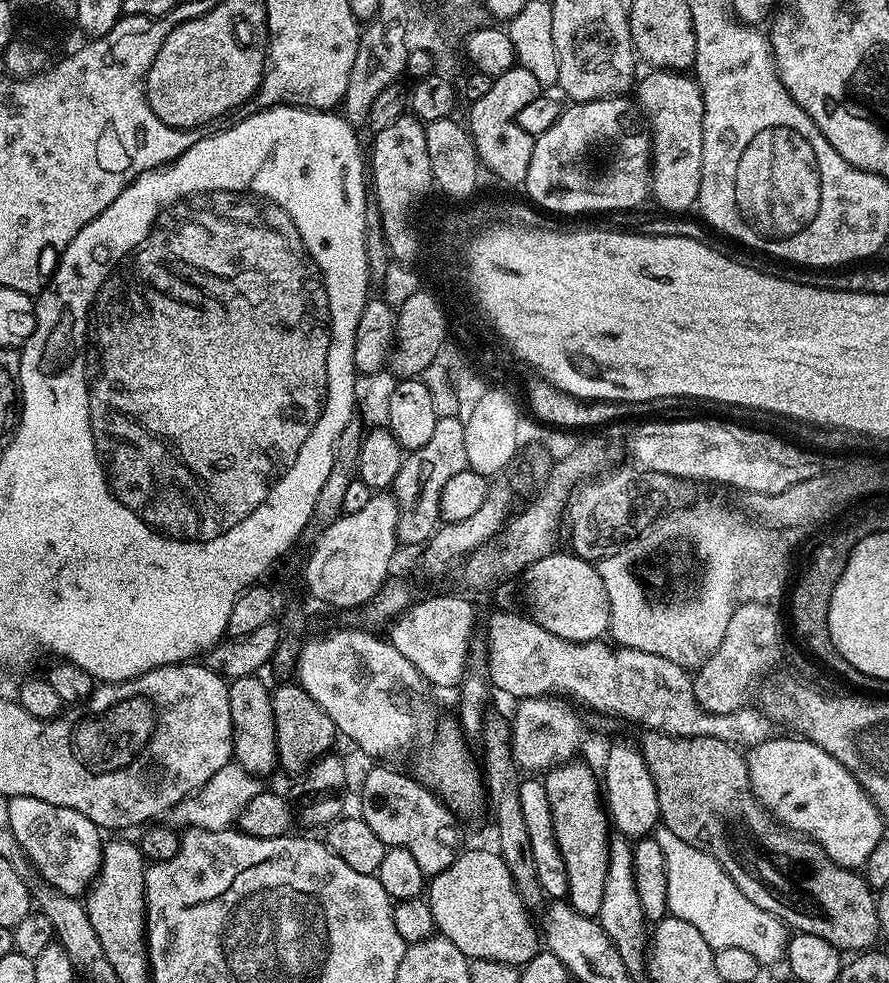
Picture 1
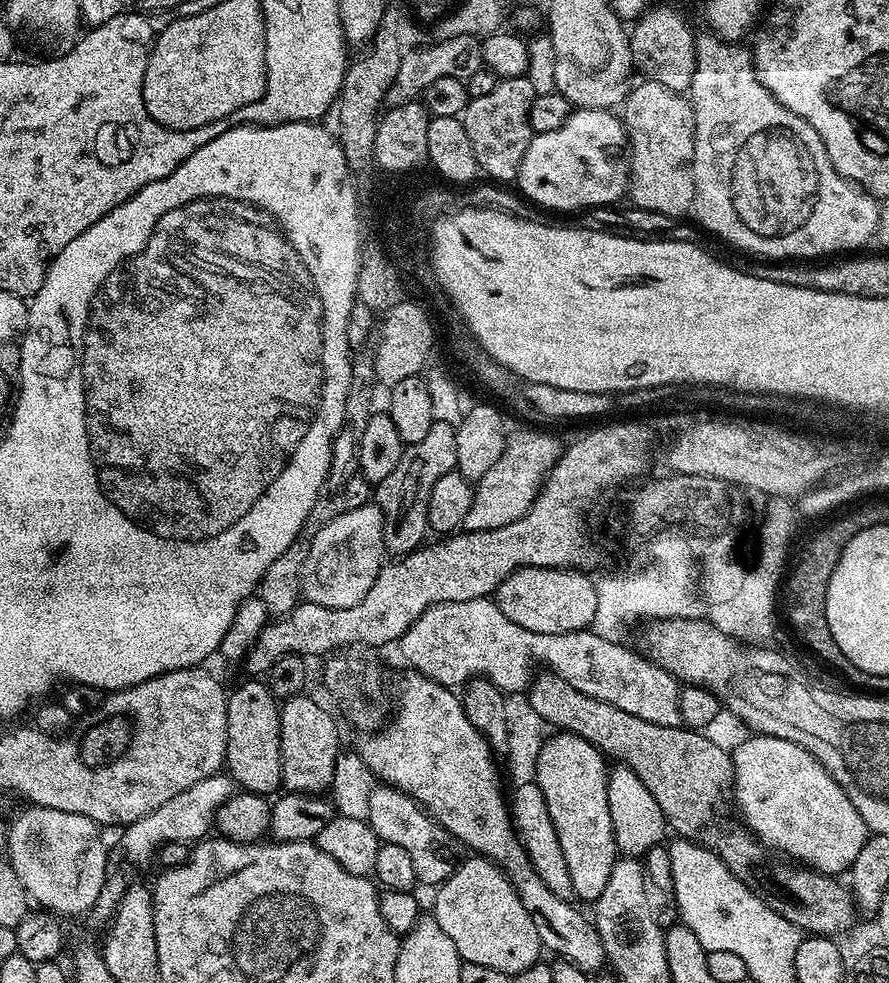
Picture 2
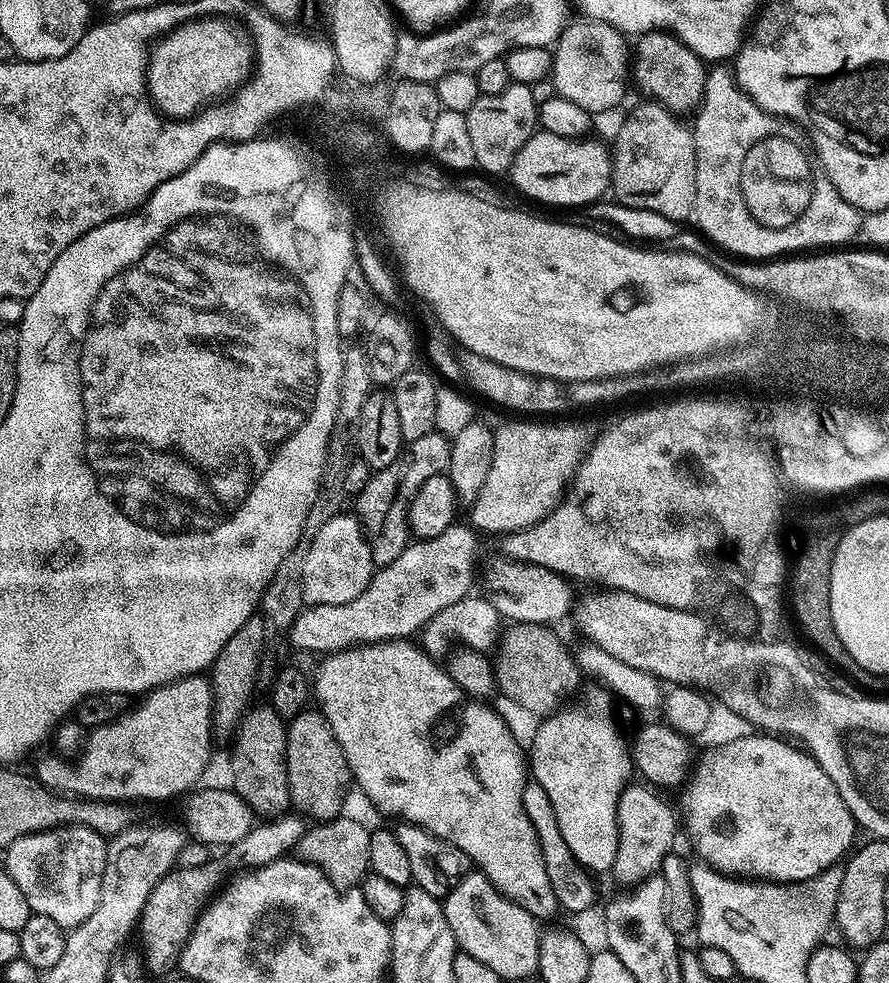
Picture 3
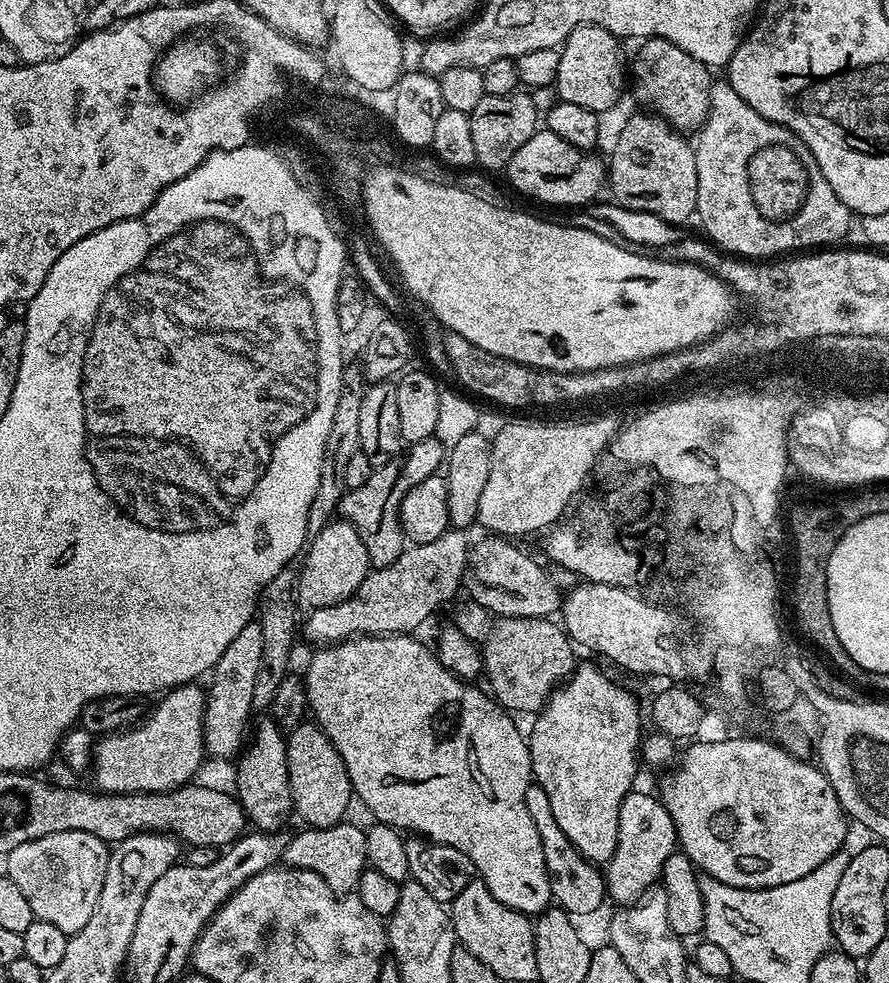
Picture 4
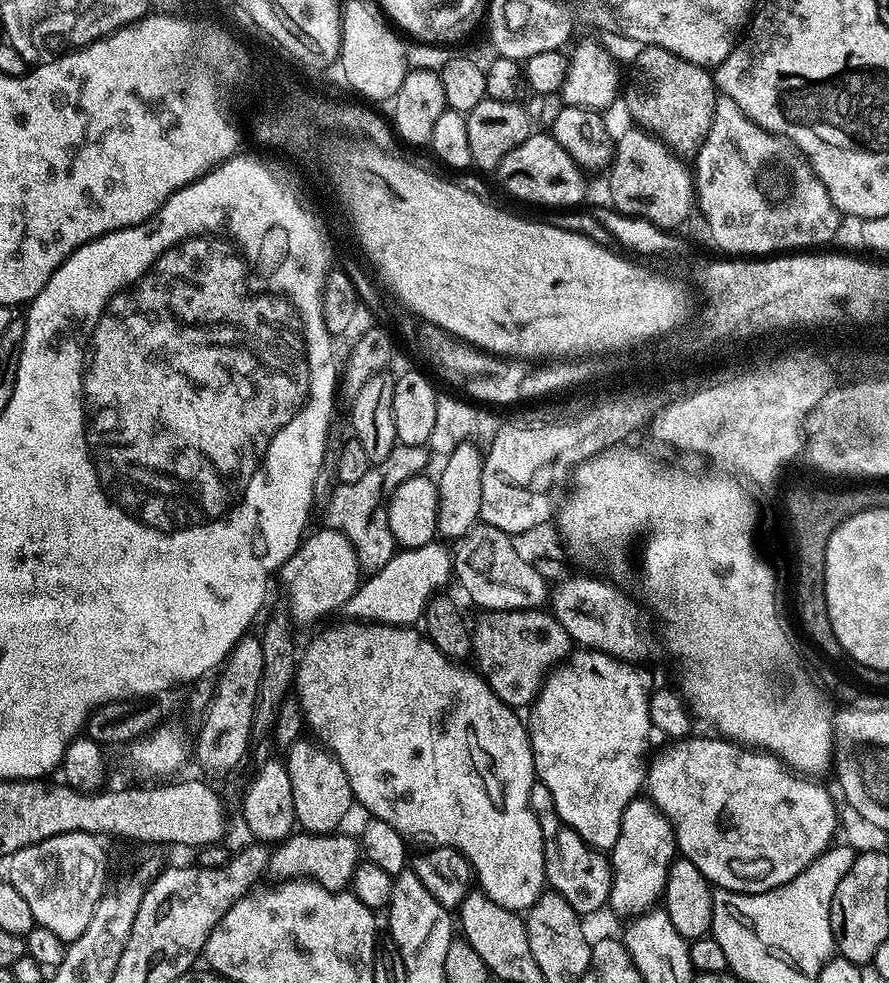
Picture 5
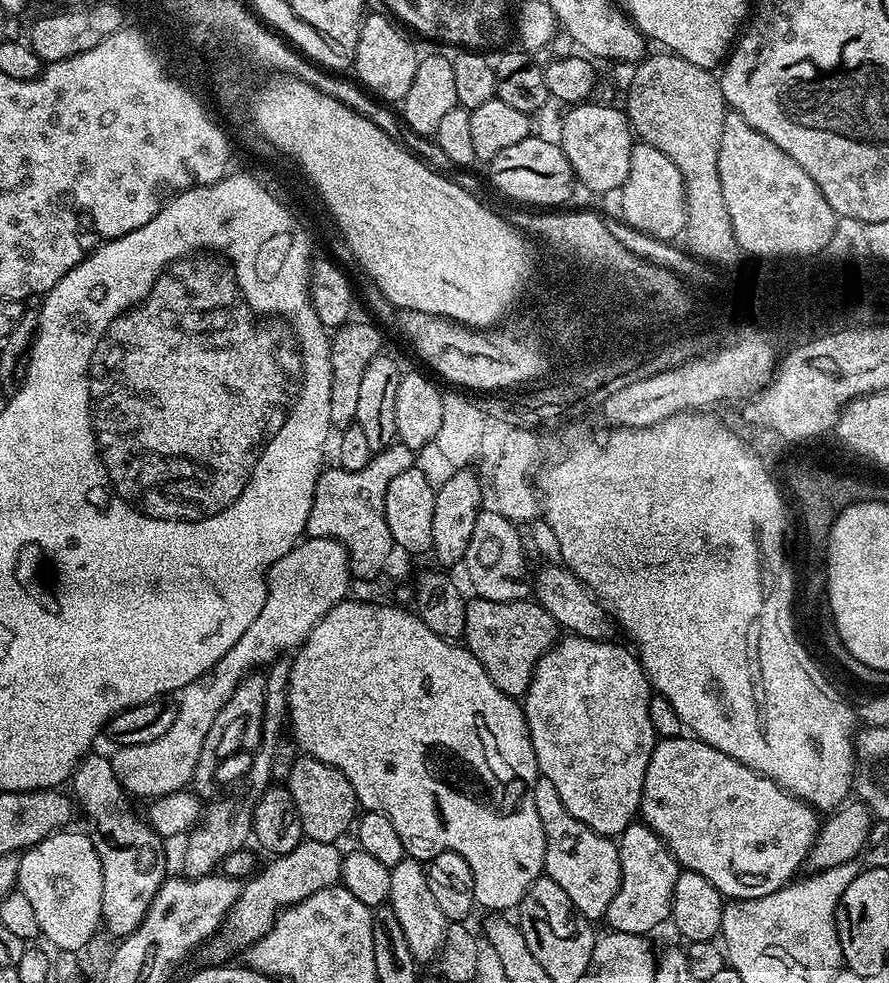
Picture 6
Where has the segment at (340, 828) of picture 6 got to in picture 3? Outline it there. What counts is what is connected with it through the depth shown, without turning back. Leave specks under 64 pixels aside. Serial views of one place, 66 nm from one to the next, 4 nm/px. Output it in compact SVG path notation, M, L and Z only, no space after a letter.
M303 710L287 721L286 774L290 786L291 807L297 813L316 822L334 820L341 815L344 804L344 791L350 788L348 763L342 754L330 722L326 722L319 710Z

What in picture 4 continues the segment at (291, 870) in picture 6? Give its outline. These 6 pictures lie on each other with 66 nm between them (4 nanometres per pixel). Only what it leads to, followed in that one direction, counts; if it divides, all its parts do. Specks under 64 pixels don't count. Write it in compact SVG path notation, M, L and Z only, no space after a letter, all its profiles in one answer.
M341 822L329 828L305 827L295 837L289 839L284 847L283 863L292 870L307 870L316 872L330 886L330 890L338 896L347 896L355 893L356 887L365 867L366 858L365 829L356 824Z

